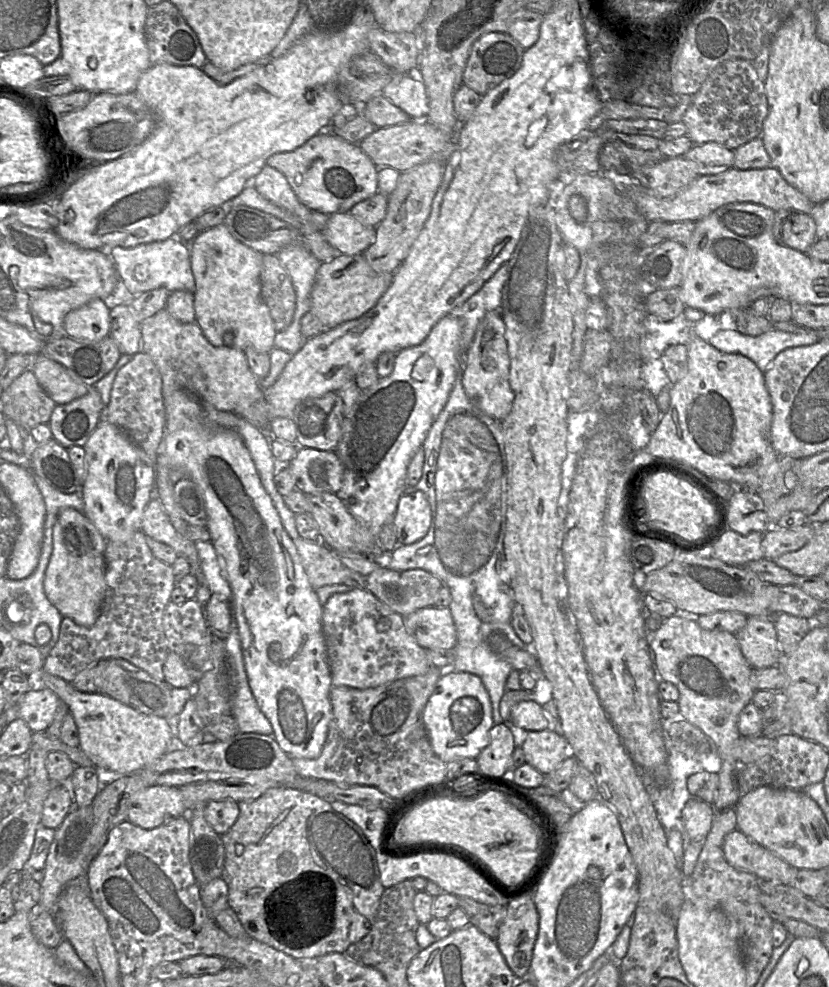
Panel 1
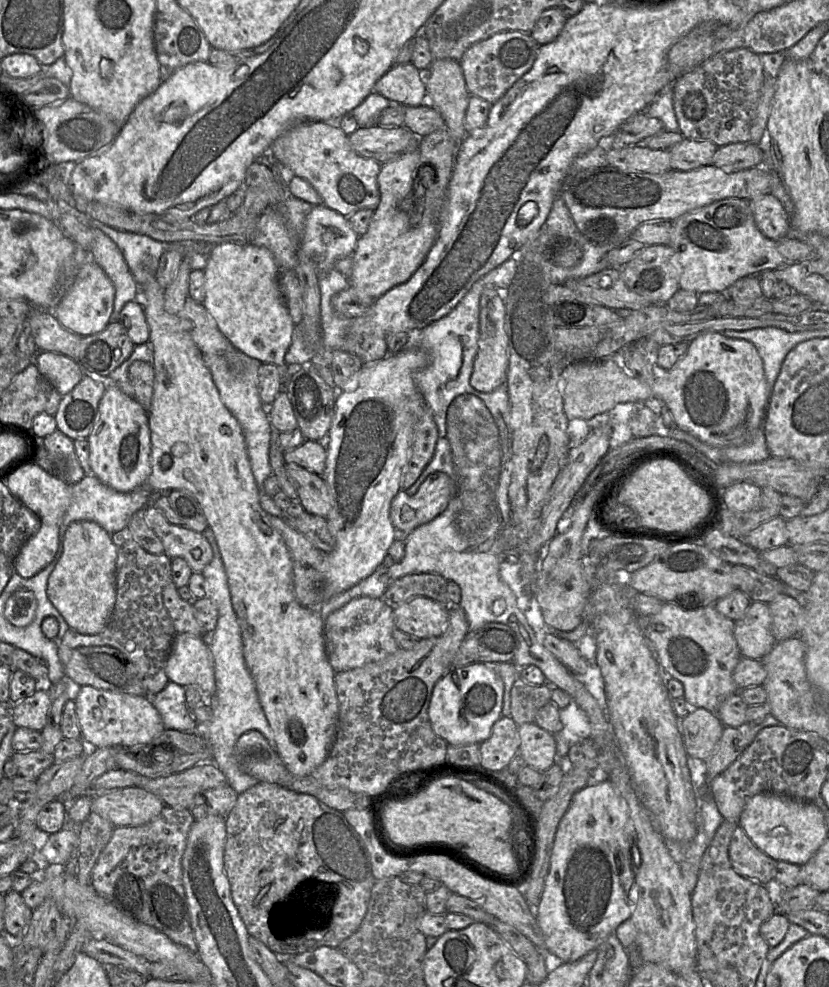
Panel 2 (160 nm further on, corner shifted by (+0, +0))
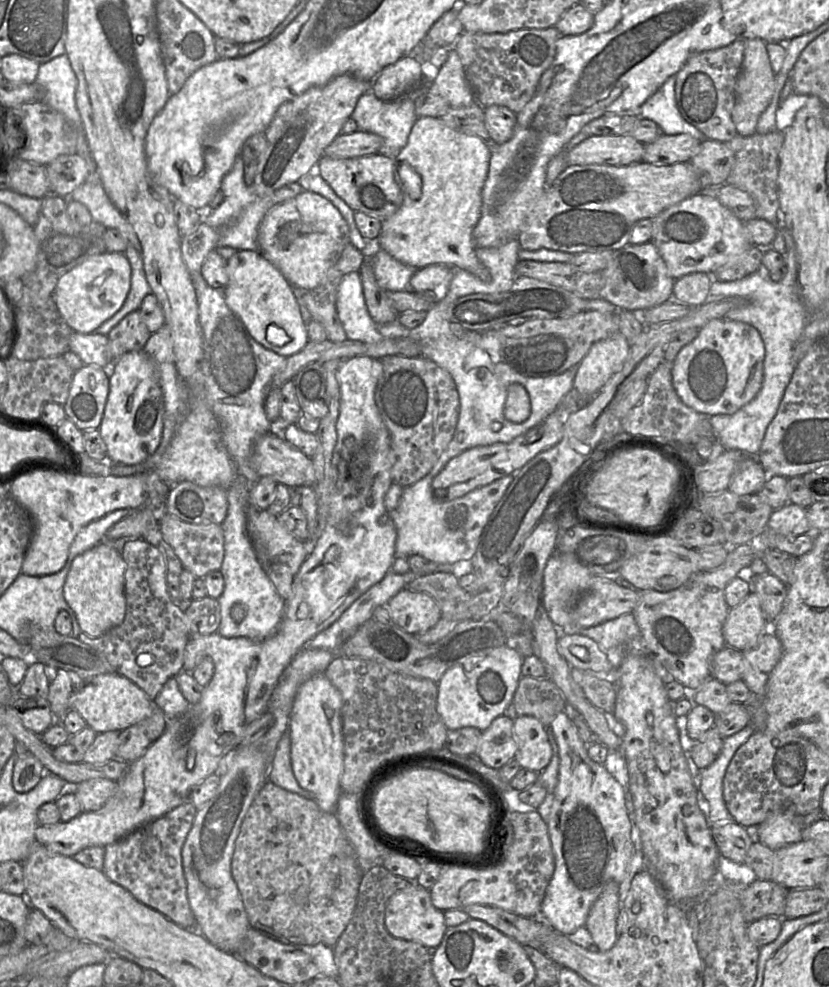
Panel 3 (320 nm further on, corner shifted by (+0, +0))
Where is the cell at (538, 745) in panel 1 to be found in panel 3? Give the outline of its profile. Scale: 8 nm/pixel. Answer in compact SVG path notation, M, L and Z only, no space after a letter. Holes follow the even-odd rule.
M520 715L514 719L513 733L517 744L515 760L522 768L541 773L553 755L547 726L533 716Z

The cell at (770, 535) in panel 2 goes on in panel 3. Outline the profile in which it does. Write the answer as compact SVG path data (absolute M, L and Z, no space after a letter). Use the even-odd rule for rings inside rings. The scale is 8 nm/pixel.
M789 503L771 514L767 528L785 536L800 536L812 533L806 508Z

